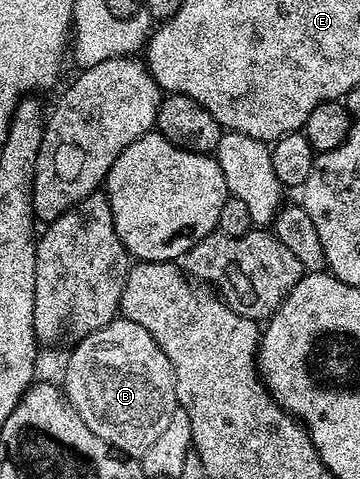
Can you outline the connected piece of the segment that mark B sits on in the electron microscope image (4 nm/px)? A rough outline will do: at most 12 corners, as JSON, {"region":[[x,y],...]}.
{"region":[[122,317],[62,383],[97,437],[142,457],[180,407],[169,357]]}

